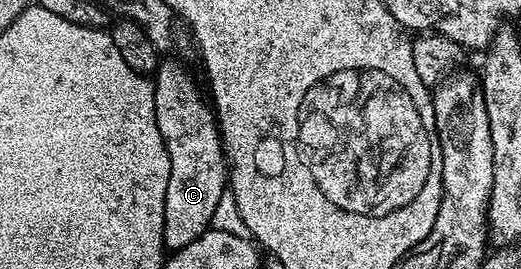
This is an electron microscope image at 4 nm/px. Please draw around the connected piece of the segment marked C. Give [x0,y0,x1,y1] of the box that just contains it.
[154,62,229,252]

